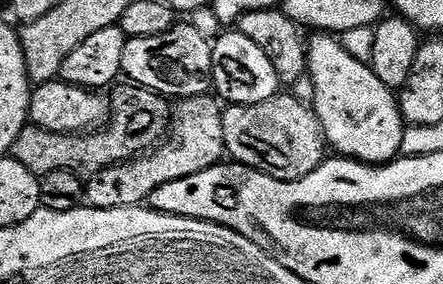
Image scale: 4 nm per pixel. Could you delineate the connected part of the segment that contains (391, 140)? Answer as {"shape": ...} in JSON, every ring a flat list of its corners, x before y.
{"shape":[[315,35,307,47,307,68,309,70,309,89,315,93,313,108,323,128,323,136,330,148,340,157,362,161,365,165,385,165,400,156,402,137,405,130,403,113,399,109,396,94,371,70,366,60,358,61,335,35]]}

